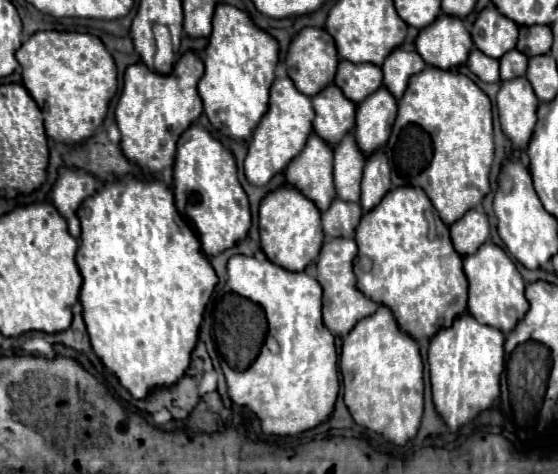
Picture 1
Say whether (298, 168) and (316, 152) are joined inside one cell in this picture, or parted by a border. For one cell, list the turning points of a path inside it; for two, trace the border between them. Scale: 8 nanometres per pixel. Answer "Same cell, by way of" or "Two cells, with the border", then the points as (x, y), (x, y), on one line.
Same cell, by way of (307, 160)

